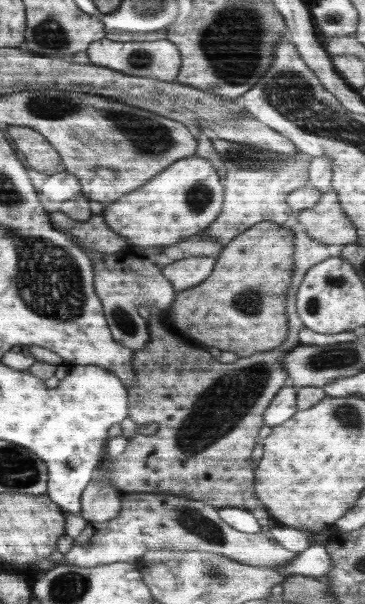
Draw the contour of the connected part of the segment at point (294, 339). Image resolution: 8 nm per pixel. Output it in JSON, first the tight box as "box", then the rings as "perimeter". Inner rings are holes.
{"box":[99,234,344,536],"perimeter":[[[307,234],[294,236],[294,266],[291,276],[291,287],[287,292],[286,320],[288,320],[289,333],[286,340],[276,348],[266,352],[254,353],[246,358],[239,358],[231,363],[218,362],[210,351],[204,346],[192,343],[184,336],[165,327],[159,315],[162,310],[155,306],[148,306],[150,310],[149,340],[143,349],[133,353],[133,369],[135,370],[135,383],[127,388],[129,409],[127,416],[139,427],[156,422],[158,429],[155,435],[136,433],[127,439],[124,452],[118,457],[106,456],[99,465],[100,474],[107,483],[117,488],[122,494],[143,493],[173,493],[182,494],[194,500],[203,500],[213,507],[238,507],[250,511],[260,523],[262,532],[269,536],[269,530],[277,525],[266,510],[263,502],[255,493],[255,468],[252,464],[252,452],[259,442],[260,428],[264,426],[263,414],[270,401],[278,391],[288,384],[287,372],[281,365],[281,358],[299,341],[299,332],[304,328],[300,316],[295,310],[295,294],[307,270],[319,262],[331,257],[340,257],[344,245],[328,246],[312,240]]]}

